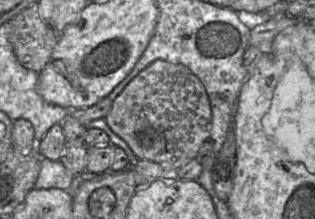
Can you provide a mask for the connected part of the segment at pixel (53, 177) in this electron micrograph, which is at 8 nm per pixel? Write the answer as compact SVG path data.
M42 158L40 172L34 188L58 188L68 191L68 193L74 197L81 183L94 176L96 176L96 174L88 174L87 172L74 176L63 166L60 160L51 161L49 159Z

